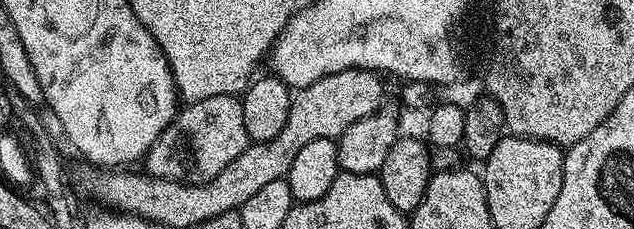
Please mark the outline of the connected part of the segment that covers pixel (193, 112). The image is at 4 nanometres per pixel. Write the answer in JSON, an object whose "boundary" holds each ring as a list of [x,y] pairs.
{"boundary":[[[217,95],[187,102],[174,120],[156,137],[150,152],[144,156],[145,174],[177,183],[206,183],[220,169],[236,161],[250,143],[244,129],[244,109],[237,95]]]}

